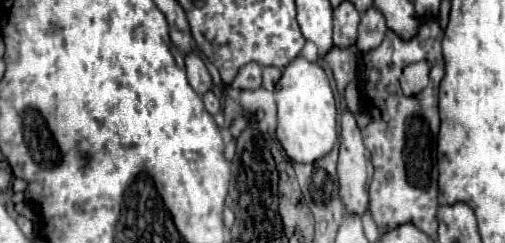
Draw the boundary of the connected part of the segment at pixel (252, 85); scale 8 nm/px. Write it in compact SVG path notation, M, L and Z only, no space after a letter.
M257 62L245 64L237 72L237 76L231 82L231 86L239 88L239 90L257 90L257 88L261 88L261 66Z

